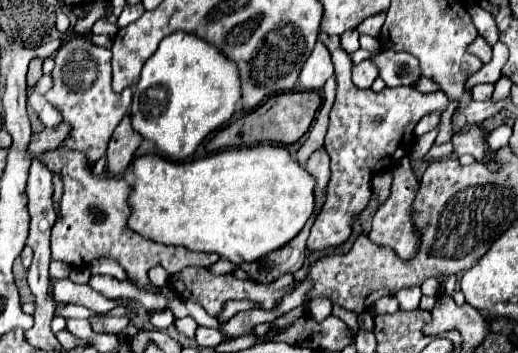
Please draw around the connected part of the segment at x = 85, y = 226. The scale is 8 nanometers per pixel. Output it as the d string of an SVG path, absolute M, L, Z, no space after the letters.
M64 146L56 150L42 152L36 156L50 172L62 178L62 198L60 198L60 218L52 228L52 260L66 262L72 268L86 268L96 258L114 258L118 260L128 276L140 286L150 286L148 270L152 266L164 266L170 274L180 272L186 266L202 266L208 268L220 260L218 254L196 254L176 246L156 246L138 234L128 230L128 190L130 184L122 178L114 178L110 174L94 174L88 158L82 152L68 150Z

